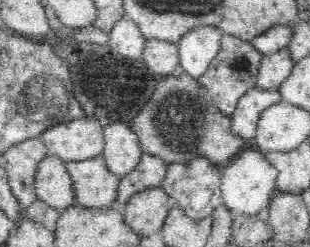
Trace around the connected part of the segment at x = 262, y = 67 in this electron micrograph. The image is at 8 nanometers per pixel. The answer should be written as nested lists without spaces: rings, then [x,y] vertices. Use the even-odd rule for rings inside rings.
[[[286,48],[276,53],[262,55],[257,68],[255,87],[271,91],[278,90],[280,84],[283,84],[291,74],[293,66],[294,60]]]

